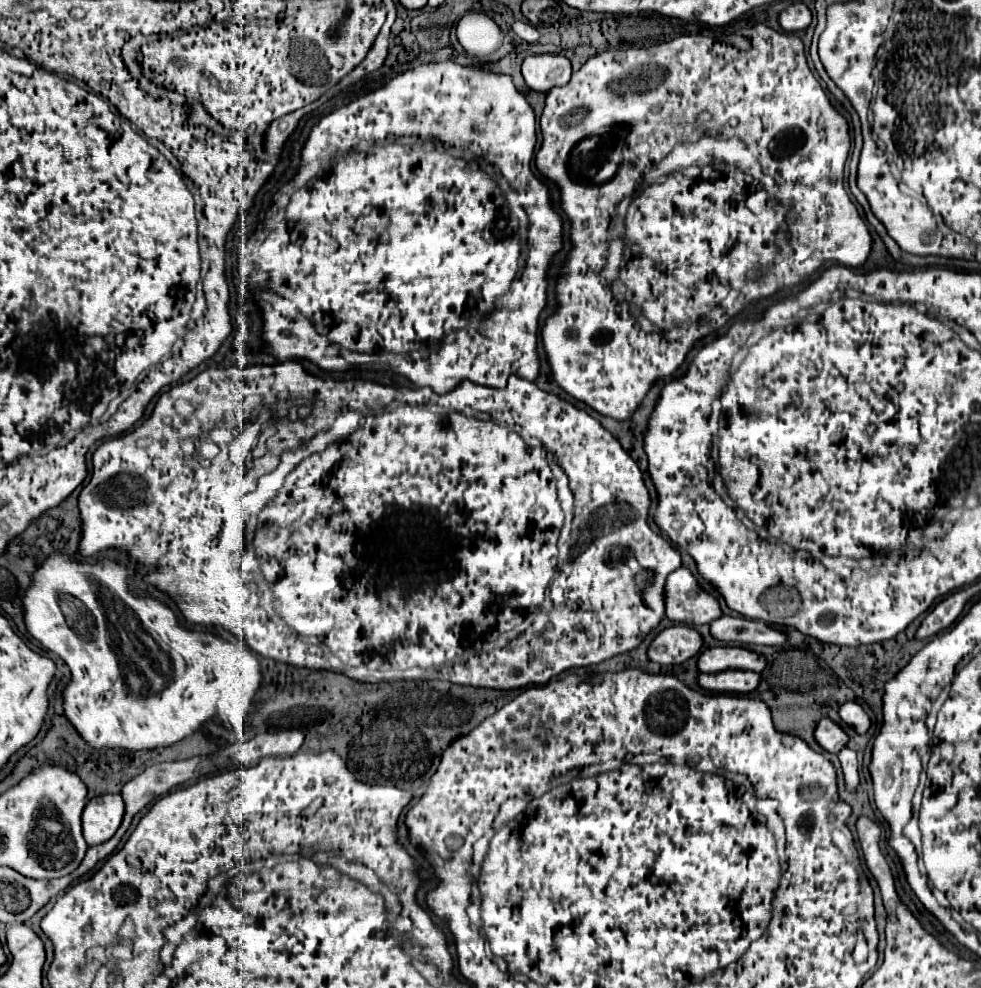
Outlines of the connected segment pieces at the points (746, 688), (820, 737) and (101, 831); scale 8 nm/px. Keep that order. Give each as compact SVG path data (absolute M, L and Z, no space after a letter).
M720 671L720 673L700 673L698 685L712 693L736 693L744 695L758 687L760 675L754 671Z
M824 717L818 723L818 727L814 731L814 739L818 741L818 745L824 751L834 753L834 755L838 755L846 747L846 743L848 743L848 735L844 733L844 729L836 721L832 721L828 717Z
M98 795L90 799L82 813L82 835L86 843L100 845L108 841L120 827L124 803L120 795Z

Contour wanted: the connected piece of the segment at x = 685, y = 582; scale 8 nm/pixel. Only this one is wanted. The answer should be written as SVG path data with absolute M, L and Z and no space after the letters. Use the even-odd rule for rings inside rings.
M684 567L668 575L664 587L666 617L682 625L708 625L722 615L716 597L702 591Z

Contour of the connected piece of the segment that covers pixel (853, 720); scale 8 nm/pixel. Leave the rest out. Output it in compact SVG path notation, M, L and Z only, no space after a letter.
M846 701L840 709L838 709L838 715L840 715L840 719L848 725L848 727L852 727L856 733L866 733L868 729L870 729L870 717L864 713L864 709L858 705L858 703L854 703L854 701Z

